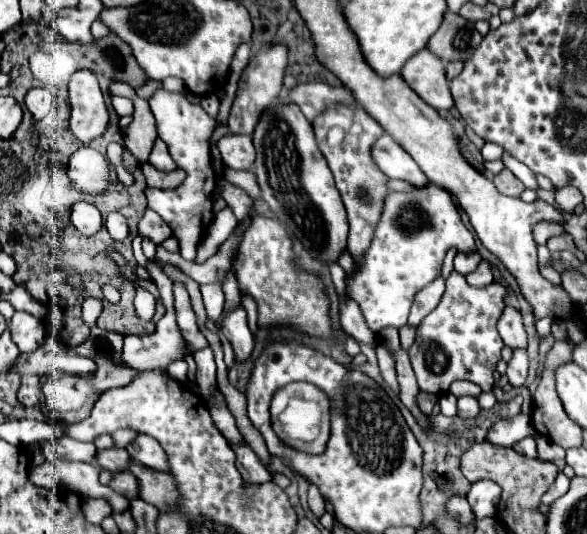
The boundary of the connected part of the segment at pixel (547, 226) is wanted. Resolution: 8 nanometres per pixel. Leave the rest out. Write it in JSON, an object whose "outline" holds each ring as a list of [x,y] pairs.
{"outline":[[[538,223],[536,231],[534,231],[538,245],[546,245],[550,237],[560,237],[564,233],[566,233],[566,229],[562,225],[552,225],[552,223]]]}

